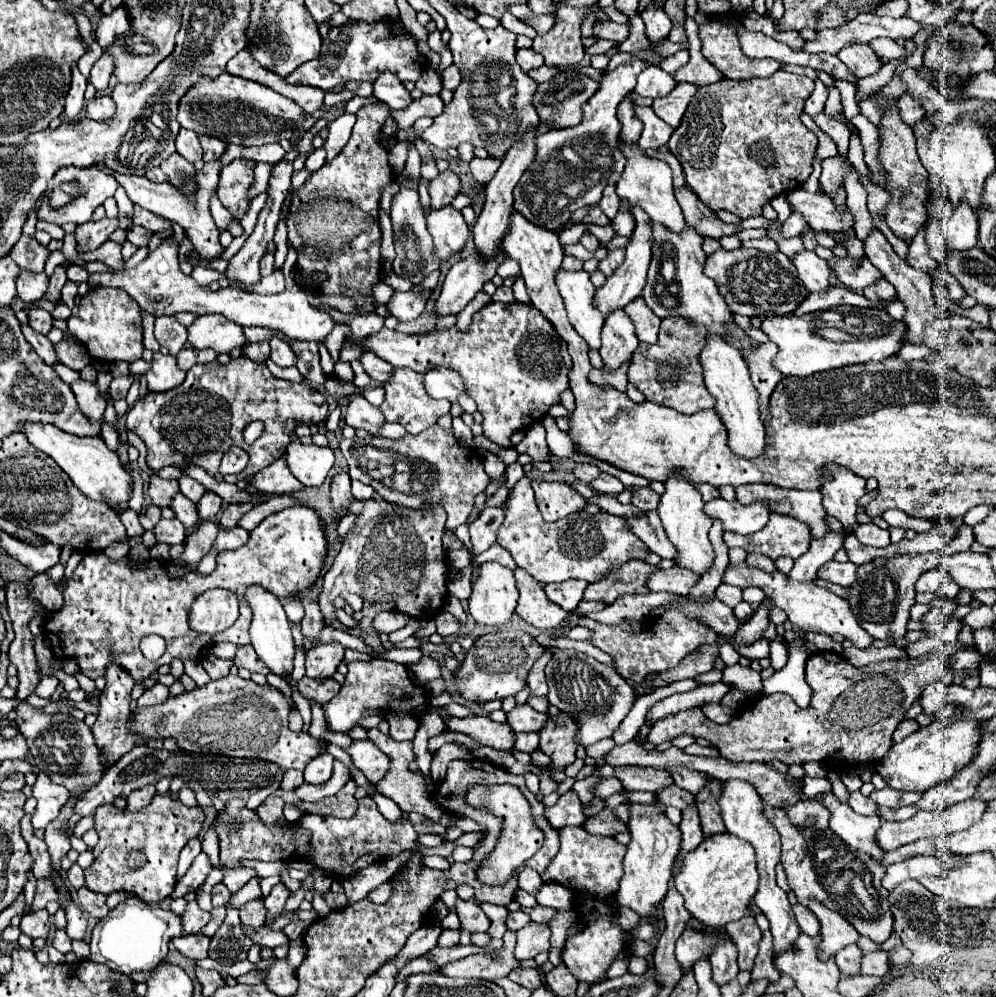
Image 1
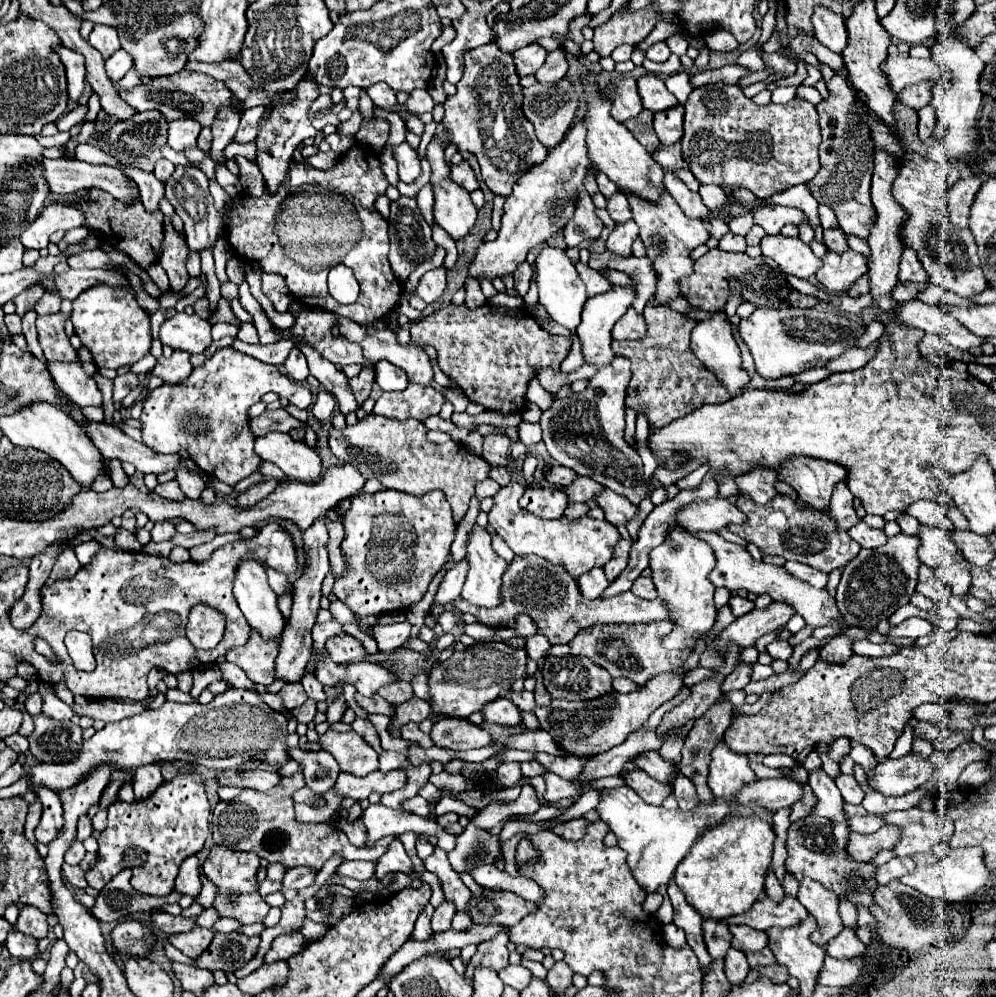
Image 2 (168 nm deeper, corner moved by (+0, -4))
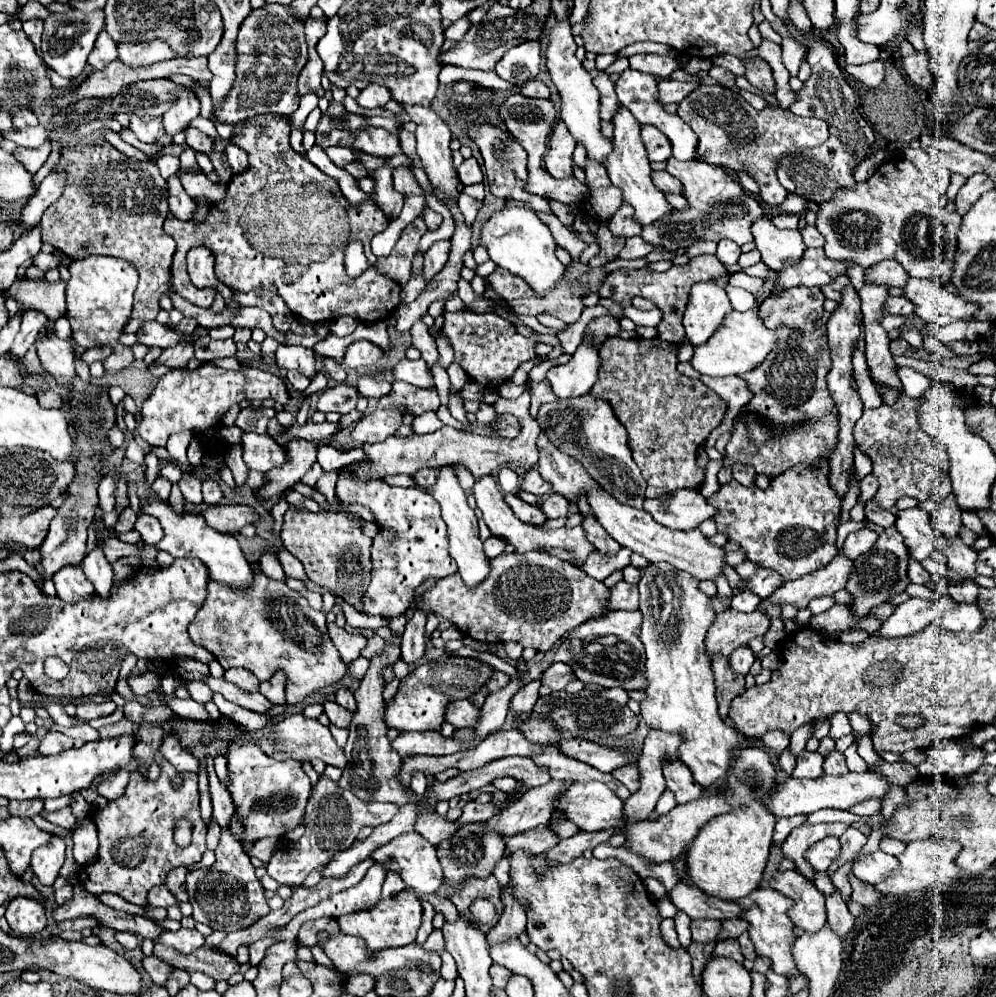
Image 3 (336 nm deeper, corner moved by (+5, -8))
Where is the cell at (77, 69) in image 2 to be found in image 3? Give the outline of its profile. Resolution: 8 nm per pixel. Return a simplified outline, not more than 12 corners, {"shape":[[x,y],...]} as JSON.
{"shape":[[104,9],[44,19],[42,59],[78,77],[104,29]]}

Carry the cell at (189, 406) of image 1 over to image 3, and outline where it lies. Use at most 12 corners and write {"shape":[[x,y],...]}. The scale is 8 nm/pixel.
{"shape":[[202,365],[160,377],[138,433],[154,447],[218,425],[244,399],[290,403],[280,377]]}

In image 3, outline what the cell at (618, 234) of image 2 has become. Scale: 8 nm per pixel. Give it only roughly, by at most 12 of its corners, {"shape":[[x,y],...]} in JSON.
{"shape":[[630,203],[610,219],[610,231],[622,237],[634,237],[642,225],[634,221]]}

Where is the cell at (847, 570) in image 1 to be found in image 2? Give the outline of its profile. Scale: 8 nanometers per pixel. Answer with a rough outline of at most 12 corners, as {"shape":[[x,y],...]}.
{"shape":[[795,561],[785,569],[817,589],[827,587],[829,575]]}

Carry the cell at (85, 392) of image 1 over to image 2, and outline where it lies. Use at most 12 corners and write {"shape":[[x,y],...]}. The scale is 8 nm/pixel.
{"shape":[[49,363],[57,387],[71,403],[102,404],[102,394],[81,363]]}

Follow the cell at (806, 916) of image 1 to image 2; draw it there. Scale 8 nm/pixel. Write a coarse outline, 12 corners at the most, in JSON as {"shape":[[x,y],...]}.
{"shape":[[785,897],[773,905],[759,899],[749,913],[725,923],[771,927],[795,927],[807,919],[805,907]]}

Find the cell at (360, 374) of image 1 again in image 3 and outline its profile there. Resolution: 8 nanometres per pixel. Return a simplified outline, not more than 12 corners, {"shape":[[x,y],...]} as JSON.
{"shape":[[338,383],[318,399],[322,413],[350,413],[358,389]]}

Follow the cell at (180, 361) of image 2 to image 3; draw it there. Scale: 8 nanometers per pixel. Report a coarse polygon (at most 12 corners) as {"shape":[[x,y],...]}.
{"shape":[[192,343],[164,349],[156,363],[182,369],[194,357]]}

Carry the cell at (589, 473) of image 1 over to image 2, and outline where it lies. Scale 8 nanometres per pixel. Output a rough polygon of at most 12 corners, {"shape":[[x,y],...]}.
{"shape":[[555,465],[545,479],[555,487],[571,485],[577,473]]}

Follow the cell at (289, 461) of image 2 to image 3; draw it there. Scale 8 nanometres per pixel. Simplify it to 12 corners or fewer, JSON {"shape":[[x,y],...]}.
{"shape":[[242,433],[248,469],[266,473],[286,461],[268,435]]}

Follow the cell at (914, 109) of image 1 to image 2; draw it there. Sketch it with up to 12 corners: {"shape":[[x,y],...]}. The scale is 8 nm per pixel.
{"shape":[[929,83],[903,89],[899,101],[915,111],[931,101]]}

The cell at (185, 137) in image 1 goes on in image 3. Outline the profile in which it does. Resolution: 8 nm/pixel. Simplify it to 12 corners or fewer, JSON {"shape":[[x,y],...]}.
{"shape":[[190,89],[172,91],[176,101],[164,113],[170,135],[184,131],[200,115],[200,101]]}

